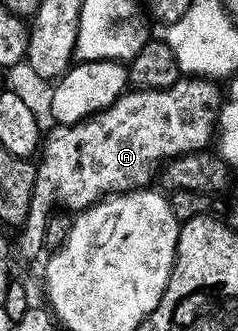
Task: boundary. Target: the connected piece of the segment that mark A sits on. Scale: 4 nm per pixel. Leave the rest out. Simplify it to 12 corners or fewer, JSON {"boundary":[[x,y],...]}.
{"boundary":[[130,88],[45,135],[16,254],[62,205],[141,190],[216,134],[220,90]]}

